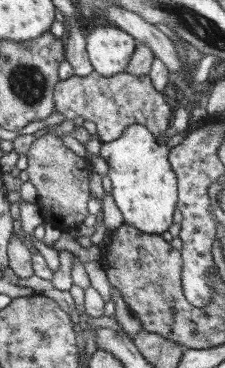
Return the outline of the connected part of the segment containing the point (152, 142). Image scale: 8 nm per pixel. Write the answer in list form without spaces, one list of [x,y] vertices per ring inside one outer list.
[[[209,93],[199,94],[199,107],[190,111],[187,129],[171,137],[165,145],[159,145],[156,137],[144,126],[127,126],[121,136],[113,141],[102,142],[100,156],[109,167],[108,178],[112,183],[112,194],[117,208],[123,214],[125,223],[149,233],[161,236],[174,224],[173,215],[177,209],[178,183],[168,155],[170,149],[183,141],[184,137],[202,124],[208,116],[207,99]]]

